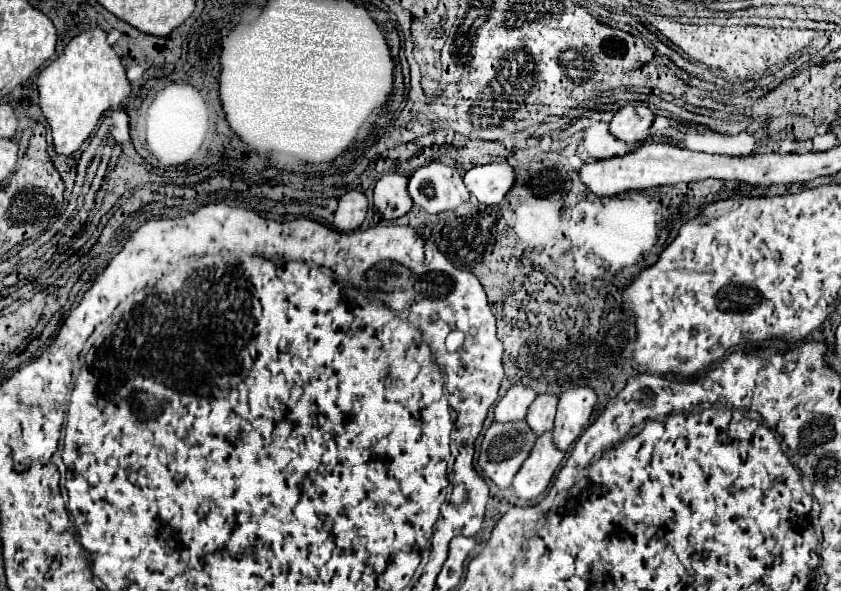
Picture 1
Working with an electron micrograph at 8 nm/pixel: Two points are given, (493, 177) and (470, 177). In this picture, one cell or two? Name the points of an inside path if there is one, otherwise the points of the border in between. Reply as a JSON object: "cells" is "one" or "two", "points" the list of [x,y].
{"cells":"one","points":[[482,175]]}

